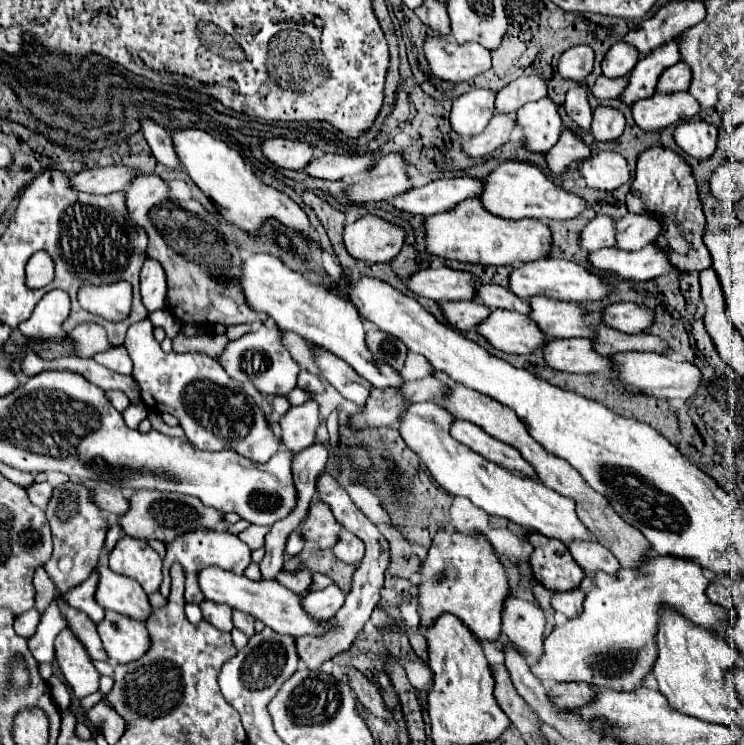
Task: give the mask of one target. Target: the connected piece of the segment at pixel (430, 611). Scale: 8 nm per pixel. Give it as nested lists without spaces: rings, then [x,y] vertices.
[[[439,530],[433,538],[427,558],[421,562],[419,568],[419,582],[417,582],[417,612],[419,612],[419,630],[427,630],[441,614],[449,612],[457,616],[479,642],[493,642],[501,634],[501,606],[509,596],[509,578],[505,568],[501,566],[493,546],[483,534],[449,534],[447,530]]]

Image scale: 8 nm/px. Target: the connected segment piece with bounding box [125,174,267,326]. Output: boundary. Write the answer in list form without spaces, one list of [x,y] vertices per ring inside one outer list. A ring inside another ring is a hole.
[[[151,174],[151,176],[137,176],[129,184],[125,192],[125,206],[129,212],[129,218],[145,228],[149,236],[149,246],[147,246],[147,258],[157,260],[167,276],[167,306],[171,314],[183,324],[251,324],[251,322],[263,322],[267,320],[265,314],[253,312],[247,304],[245,298],[237,286],[237,278],[241,272],[241,256],[239,248],[235,242],[227,242],[225,238],[219,236],[215,218],[197,202],[197,200],[175,200],[169,196],[167,184]]]

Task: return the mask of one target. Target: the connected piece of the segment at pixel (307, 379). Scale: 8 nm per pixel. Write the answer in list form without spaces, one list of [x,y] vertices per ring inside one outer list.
[[[301,370],[299,378],[297,378],[297,388],[309,392],[311,396],[317,396],[317,394],[321,394],[325,390],[325,384],[321,382],[319,376],[315,376],[315,374],[307,372],[307,370]]]

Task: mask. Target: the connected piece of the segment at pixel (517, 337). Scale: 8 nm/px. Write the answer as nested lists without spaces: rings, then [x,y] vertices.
[[[493,310],[477,324],[477,334],[483,336],[495,350],[507,354],[529,354],[541,348],[547,336],[533,322],[517,312]]]

